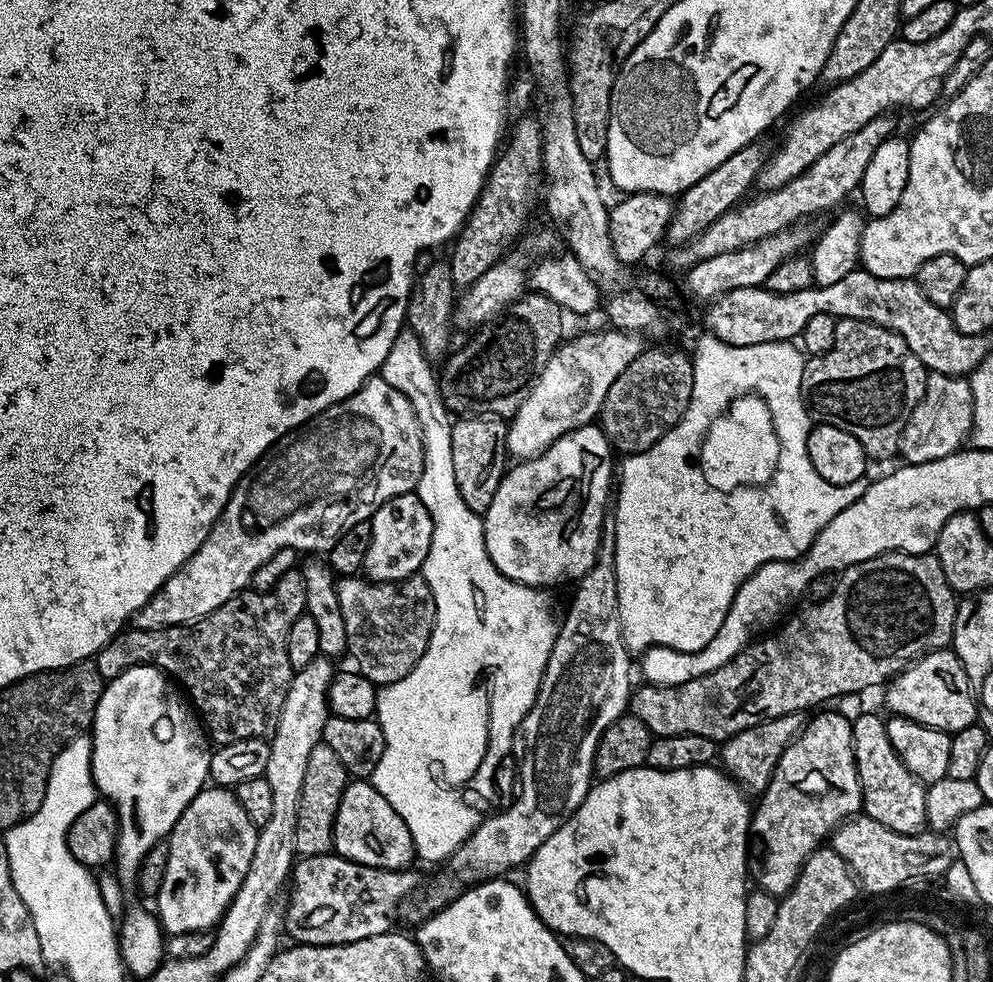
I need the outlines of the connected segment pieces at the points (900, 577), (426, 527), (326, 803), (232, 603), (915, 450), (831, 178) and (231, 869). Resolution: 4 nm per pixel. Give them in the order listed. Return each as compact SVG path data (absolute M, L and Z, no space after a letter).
M887 552L845 568L837 580L840 581L825 600L802 609L797 616L789 615L768 634L773 636L753 639L747 648L726 662L726 666L718 666L718 670L702 678L669 688L641 683L641 688L639 685L630 696L631 715L637 716L653 737L702 734L702 738L723 742L763 720L815 709L827 705L824 703L835 696L848 696L851 692L864 692L875 684L883 685L915 660L921 660L927 652L939 652L951 645L958 596L952 593L954 586L946 578L942 562L935 554Z
M415 491L390 498L373 514L371 521L370 550L366 550L366 562L362 569L367 579L382 582L405 580L417 575L426 562L426 554L432 541L432 519L422 506Z
M322 742L310 750L310 762L306 762L306 778L302 778L302 794L298 802L298 826L296 827L296 855L326 856L333 851L332 827L338 814L338 802L342 802L344 787L350 783L348 772L330 746Z
M293 570L282 574L282 578L278 578L278 582L269 592L242 591L237 596L231 596L226 603L218 606L218 610L214 610L203 620L154 630L132 626L123 632L117 632L96 653L94 663L98 674L106 682L118 678L118 674L139 664L153 664L155 668L171 674L182 688L184 683L183 691L202 717L203 727L210 733L211 739L220 744L255 736L271 738L276 735L282 706L286 702L286 694L294 675L290 657L286 654L286 634L290 634L290 626L294 626L296 619L305 615L305 606L304 573Z
M929 372L926 390L914 406L906 426L902 430L899 455L904 464L921 464L946 458L961 451L972 435L974 418L974 394L972 385L963 376L947 376Z
M888 114L876 116L870 122L866 122L866 126L854 130L854 134L846 134L842 142L834 142L834 146L830 146L830 150L826 150L826 154L822 154L818 162L802 170L802 174L798 174L798 178L794 178L786 186L765 191L760 194L764 196L758 197L757 200L749 199L719 216L713 224L706 226L706 230L702 230L702 234L695 236L683 247L677 247L672 252L673 262L684 270L695 261L733 252L750 246L770 234L778 234L794 224L807 221L807 216L816 216L819 212L831 213L839 209L843 205L840 203L851 192L853 195L859 189L866 174L866 166L870 166L870 158L874 158L874 150L878 150L882 142L894 135L890 117Z
M208 786L193 798L190 806L186 806L186 810L166 837L169 858L161 888L154 897L155 915L160 921L161 929L169 937L186 933L207 933L215 929L230 902L238 894L246 878L246 870L250 870L250 858L254 858L257 831L257 825L252 824L246 810L242 810L235 791Z

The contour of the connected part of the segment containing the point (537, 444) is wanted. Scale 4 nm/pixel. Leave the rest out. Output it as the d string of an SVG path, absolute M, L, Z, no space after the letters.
M611 330L590 332L586 336L565 339L552 356L543 361L530 394L518 406L508 424L508 456L517 461L532 460L542 455L558 438L567 432L591 424L599 417L610 386L644 353L646 344L635 332Z

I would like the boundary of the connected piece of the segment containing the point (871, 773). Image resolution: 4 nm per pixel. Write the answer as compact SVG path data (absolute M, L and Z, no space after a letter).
M864 712L860 717L852 720L852 749L856 759L856 773L860 779L860 798L862 801L863 815L869 816L872 824L881 824L882 827L895 834L897 837L916 838L920 831L928 828L926 818L926 786L898 758L894 746L890 746L890 738L886 734L886 720L882 715L875 716L872 712Z

